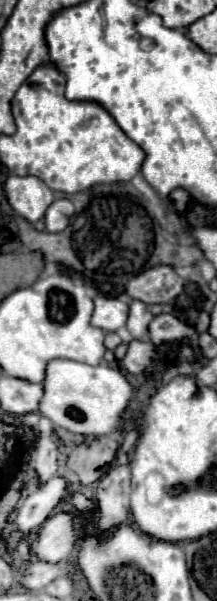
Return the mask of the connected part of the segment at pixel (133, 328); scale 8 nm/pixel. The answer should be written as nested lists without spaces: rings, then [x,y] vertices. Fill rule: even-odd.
[[[134,300],[130,304],[130,314],[128,314],[128,332],[132,334],[134,340],[150,340],[148,334],[148,324],[154,318],[154,314],[150,312],[148,304],[142,304],[138,300]]]

